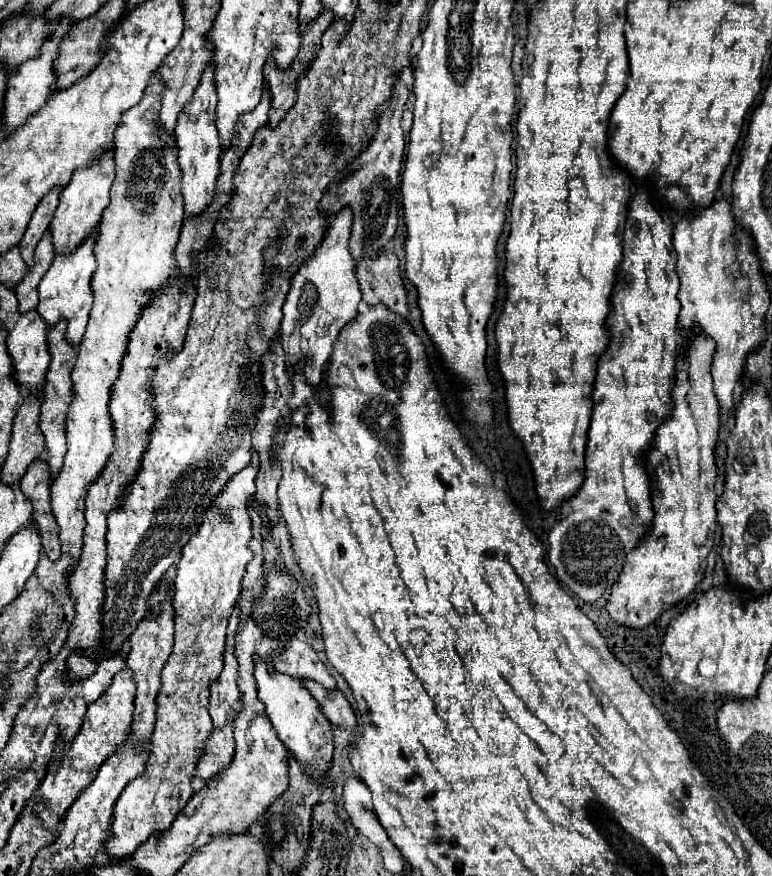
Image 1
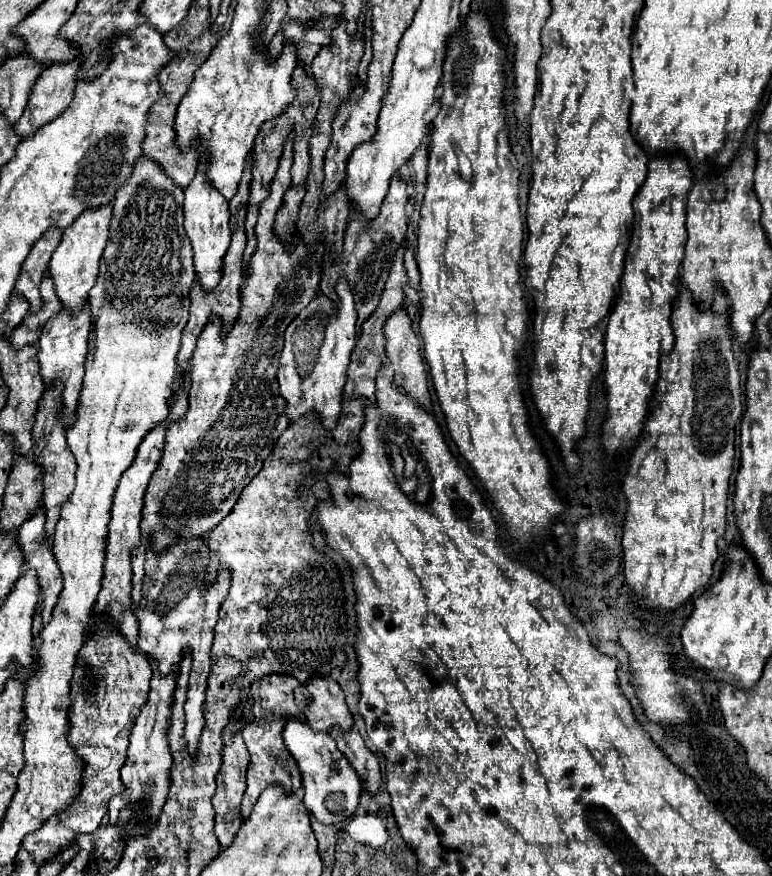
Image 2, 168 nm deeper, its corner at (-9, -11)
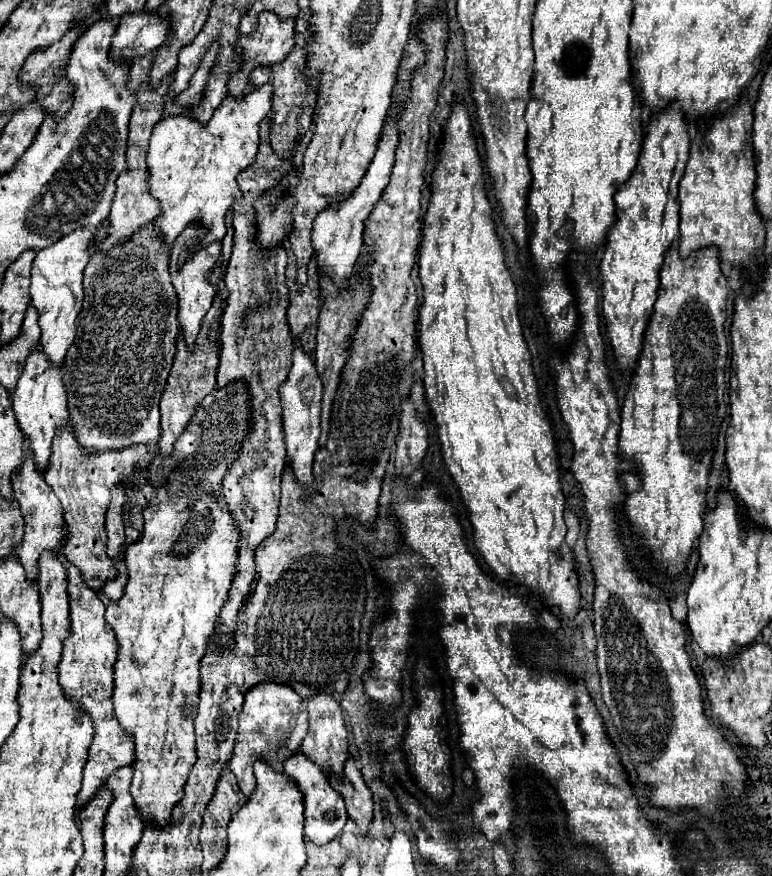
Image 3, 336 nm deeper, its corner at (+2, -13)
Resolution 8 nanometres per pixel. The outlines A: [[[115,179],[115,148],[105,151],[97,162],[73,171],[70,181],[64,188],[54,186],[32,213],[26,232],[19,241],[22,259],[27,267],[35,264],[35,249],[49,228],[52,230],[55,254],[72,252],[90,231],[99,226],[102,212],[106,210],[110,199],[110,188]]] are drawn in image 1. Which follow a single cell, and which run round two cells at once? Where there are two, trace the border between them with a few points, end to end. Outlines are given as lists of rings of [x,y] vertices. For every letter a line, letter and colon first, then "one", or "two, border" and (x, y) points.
A: two, border (62, 188), (54, 214), (48, 225), (49, 227)

